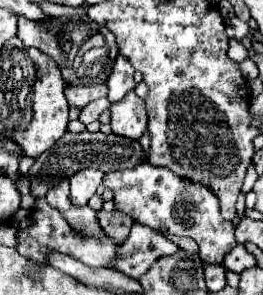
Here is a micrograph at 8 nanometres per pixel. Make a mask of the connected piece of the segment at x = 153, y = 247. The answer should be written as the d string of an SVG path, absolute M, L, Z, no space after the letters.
M135 222L127 240L119 248L119 266L115 266L115 270L131 278L139 278L157 258L175 254L175 250L179 250L179 246L175 246L163 234Z

